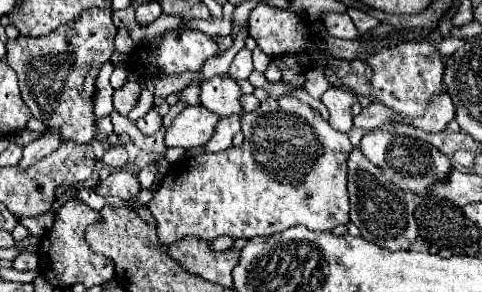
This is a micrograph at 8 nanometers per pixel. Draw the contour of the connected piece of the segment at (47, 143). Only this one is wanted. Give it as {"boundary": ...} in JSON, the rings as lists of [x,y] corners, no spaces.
{"boundary":[[[45,133],[41,139],[37,139],[37,141],[33,141],[33,143],[29,143],[27,147],[25,147],[25,155],[23,155],[23,159],[21,159],[21,167],[29,167],[33,161],[37,161],[35,157],[45,157],[45,155],[49,155],[49,153],[53,153],[53,151],[57,151],[57,147],[61,145],[61,139],[59,139],[61,135],[59,133]]]}

